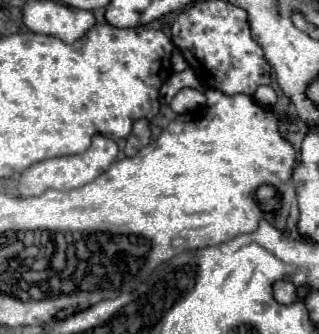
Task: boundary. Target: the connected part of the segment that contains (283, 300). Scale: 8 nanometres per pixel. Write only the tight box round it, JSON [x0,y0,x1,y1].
[274,282,298,304]

